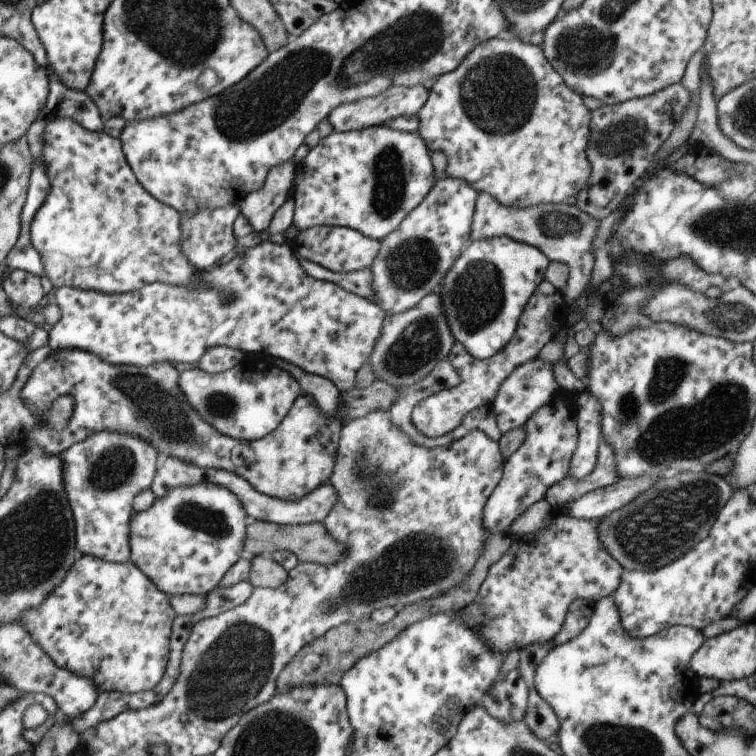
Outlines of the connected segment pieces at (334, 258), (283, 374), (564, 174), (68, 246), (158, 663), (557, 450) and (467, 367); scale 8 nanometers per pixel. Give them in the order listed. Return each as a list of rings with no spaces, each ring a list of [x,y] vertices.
[[[323,226],[301,230],[288,245],[298,259],[312,261],[335,273],[345,273],[370,268],[381,244],[353,228]]]
[[[246,354],[234,368],[224,372],[210,374],[199,368],[179,372],[178,384],[188,404],[200,414],[204,422],[213,426],[218,432],[248,444],[264,438],[278,428],[294,401],[302,394],[299,382],[288,371],[277,367],[264,357],[252,354]]]
[[[505,35],[483,41],[472,52],[469,52],[454,70],[439,76],[437,82],[428,91],[428,100],[418,114],[419,129],[417,133],[424,139],[431,152],[433,150],[445,152],[448,177],[465,180],[478,193],[488,193],[500,204],[505,204],[508,207],[529,207],[540,203],[564,203],[570,196],[578,197],[579,192],[587,187],[592,172],[586,154],[591,133],[591,110],[584,104],[582,95],[564,84],[556,69],[552,68],[552,65],[548,62],[543,53],[543,48],[538,45],[536,40],[524,42],[516,36]]]
[[[56,119],[48,128],[46,128],[46,143],[44,143],[43,160],[47,162],[48,174],[52,180],[52,190],[46,198],[46,202],[39,208],[38,214],[34,216],[34,220],[30,223],[31,243],[34,248],[40,252],[42,260],[44,260],[44,268],[46,268],[47,277],[52,286],[57,290],[60,287],[70,287],[82,289],[84,291],[94,291],[104,294],[127,293],[130,291],[140,290],[143,286],[150,283],[168,283],[171,285],[185,285],[195,283],[202,272],[188,262],[187,257],[180,248],[181,228],[179,225],[180,214],[171,206],[156,200],[140,181],[136,178],[135,172],[128,164],[125,152],[123,151],[123,143],[119,138],[109,135],[107,132],[91,131],[78,124],[74,119]]]
[[[82,554],[44,603],[28,610],[16,622],[31,634],[58,666],[95,681],[98,694],[132,694],[152,690],[163,677],[169,661],[171,628],[176,617],[170,596],[162,592],[132,561],[113,563]]]
[[[562,388],[554,394],[554,400],[545,402],[523,424],[524,442],[505,461],[500,482],[488,497],[483,510],[483,525],[490,535],[510,533],[512,521],[535,502],[545,498],[547,490],[569,474],[573,452],[579,439],[577,430],[578,394]]]
[[[545,278],[523,308],[510,342],[494,356],[477,359],[461,342],[456,342],[447,359],[457,372],[458,383],[449,388],[442,388],[438,393],[421,400],[411,412],[412,424],[422,434],[434,438],[451,433],[471,410],[493,404],[501,384],[514,369],[536,358],[537,354],[565,328],[569,306],[561,290]]]

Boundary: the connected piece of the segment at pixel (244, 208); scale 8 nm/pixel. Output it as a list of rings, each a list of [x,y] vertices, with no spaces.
[[[293,161],[277,164],[267,172],[267,178],[260,188],[240,200],[241,214],[254,231],[266,234],[274,213],[290,194],[295,168]]]

